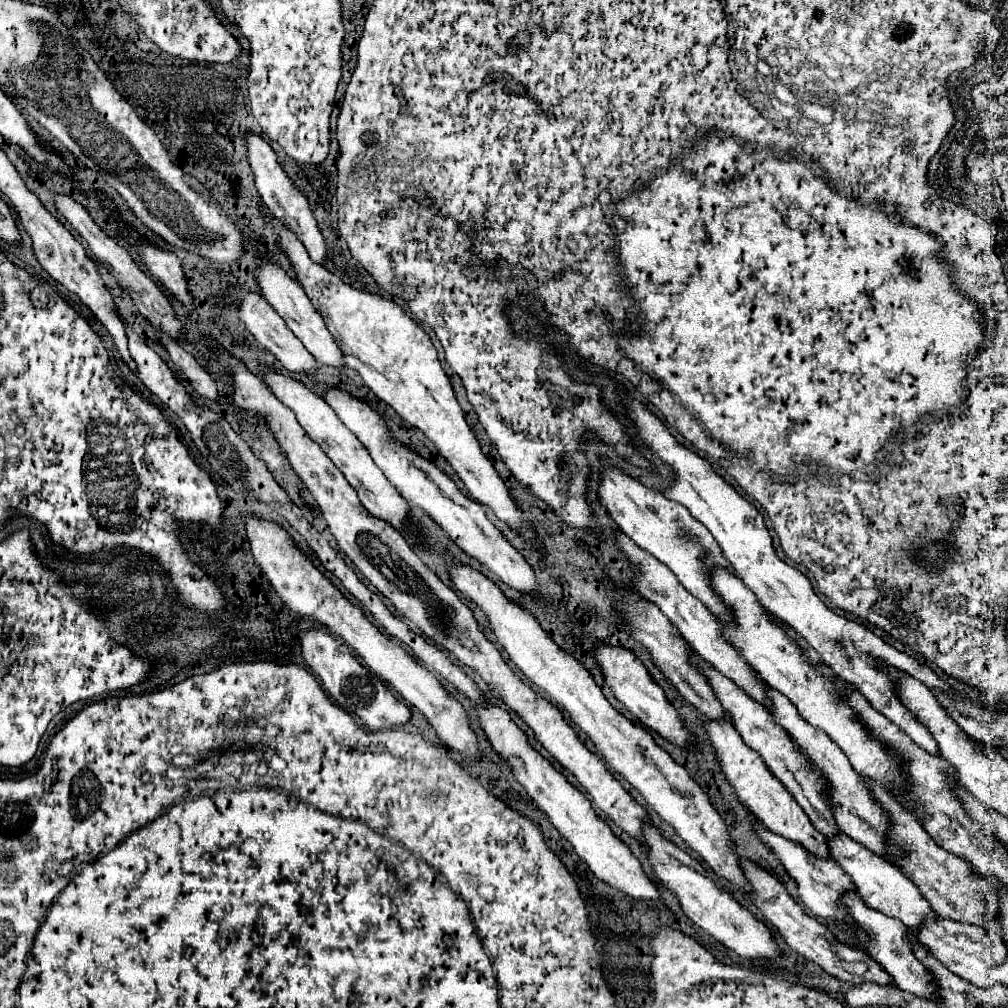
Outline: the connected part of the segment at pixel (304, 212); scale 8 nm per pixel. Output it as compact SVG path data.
M246 136L246 148L248 148L248 160L252 166L252 172L256 176L256 188L262 196L262 202L270 210L270 214L274 218L278 218L290 232L296 234L296 238L304 244L304 248L308 250L308 254L314 262L326 264L326 260L328 260L326 240L318 228L318 222L308 204L308 198L294 186L294 182L288 178L288 174L280 168L280 164L276 162L276 154L268 142L264 142L260 136Z

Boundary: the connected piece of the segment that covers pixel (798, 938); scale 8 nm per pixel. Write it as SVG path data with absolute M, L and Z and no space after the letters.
M742 858L742 868L748 876L748 882L752 884L750 900L778 928L778 932L782 934L782 938L788 942L788 946L792 950L796 950L804 958L820 964L820 968L824 968L824 972L828 972L830 976L834 976L850 986L858 986L864 982L872 982L872 984L880 984L880 986L894 984L892 976L888 972L884 972L884 968L876 960L872 960L864 948L852 948L852 946L838 942L838 938L824 924L820 924L816 918L810 918L774 876L770 876L766 870L762 870L760 866L756 866L754 862L750 862L746 858Z

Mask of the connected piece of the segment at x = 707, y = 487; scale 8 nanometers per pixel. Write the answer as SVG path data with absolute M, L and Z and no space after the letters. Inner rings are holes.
M628 400L630 418L638 426L640 438L650 446L650 450L660 456L676 474L676 484L664 490L664 496L684 504L696 520L700 520L716 538L720 544L724 556L730 560L730 564L736 568L738 578L760 596L760 602L778 618L782 618L788 626L792 626L818 654L820 658L838 674L844 676L844 680L852 680L872 700L872 706L882 712L888 720L892 720L896 726L900 726L920 748L924 748L932 756L940 756L940 748L930 734L930 730L916 720L916 716L902 704L896 690L896 680L882 672L884 666L902 670L910 674L912 678L926 684L930 690L942 690L946 698L954 698L950 686L940 680L928 666L916 662L906 652L896 650L894 646L886 644L880 636L876 636L872 630L868 630L864 624L858 624L854 620L848 620L840 614L834 614L820 596L812 590L810 580L798 572L796 568L782 562L772 546L772 538L768 534L768 528L764 524L762 514L746 500L742 498L732 484L728 484L722 476L718 476L712 466L700 458L696 452L688 450L686 446L678 444L676 438L666 430L666 426L640 402Z

